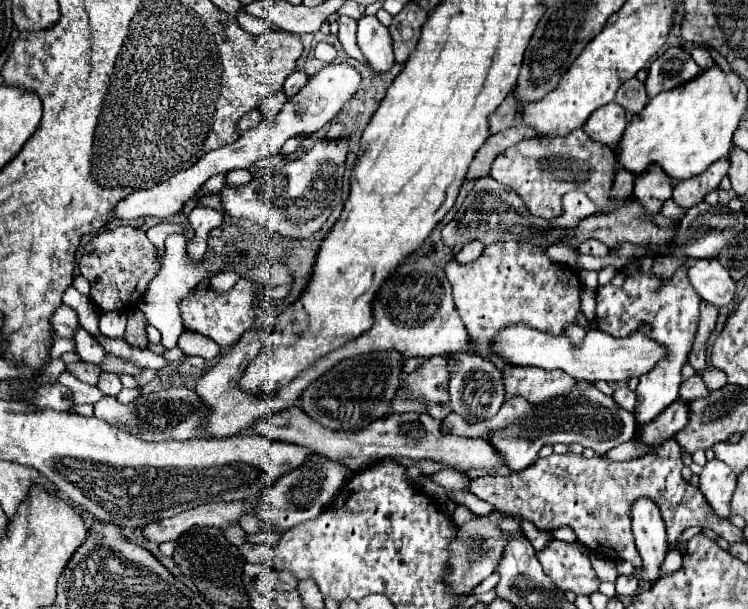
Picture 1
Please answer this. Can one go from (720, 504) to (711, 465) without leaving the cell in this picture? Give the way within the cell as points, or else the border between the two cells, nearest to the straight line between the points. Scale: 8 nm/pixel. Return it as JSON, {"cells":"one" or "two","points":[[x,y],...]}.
{"cells":"one","points":[[716,502],[721,481]]}

